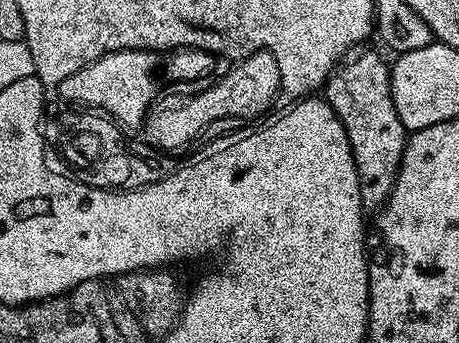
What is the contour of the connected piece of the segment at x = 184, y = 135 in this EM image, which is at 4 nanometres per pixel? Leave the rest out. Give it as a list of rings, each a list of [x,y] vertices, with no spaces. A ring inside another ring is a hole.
[[[268,49],[251,53],[230,68],[220,81],[212,80],[208,89],[203,89],[192,97],[167,92],[156,97],[147,114],[143,116],[142,140],[152,145],[156,151],[183,149],[198,133],[205,132],[214,121],[223,121],[226,117],[259,117],[271,104],[276,104],[281,83],[281,67],[277,67],[277,59],[273,59]]]

